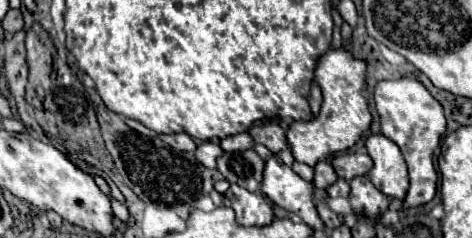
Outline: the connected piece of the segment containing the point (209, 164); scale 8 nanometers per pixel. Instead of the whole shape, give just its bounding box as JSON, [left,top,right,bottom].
[196,140,222,168]

